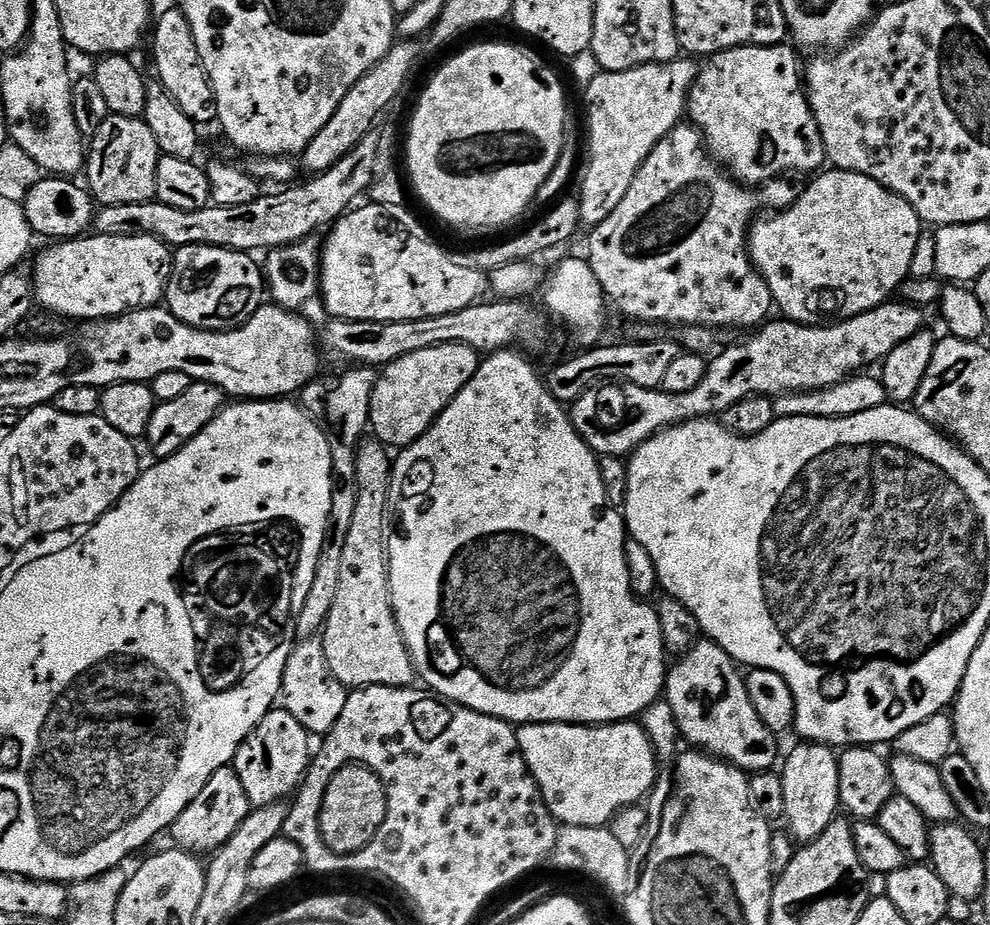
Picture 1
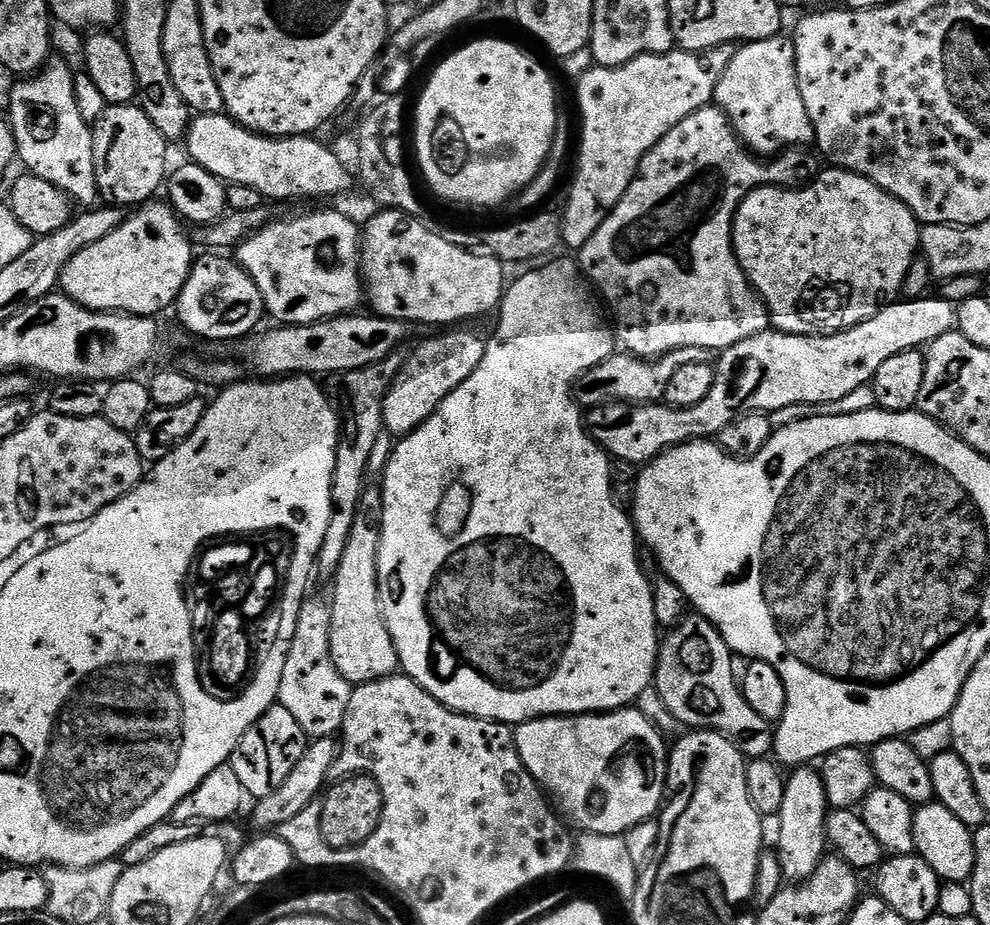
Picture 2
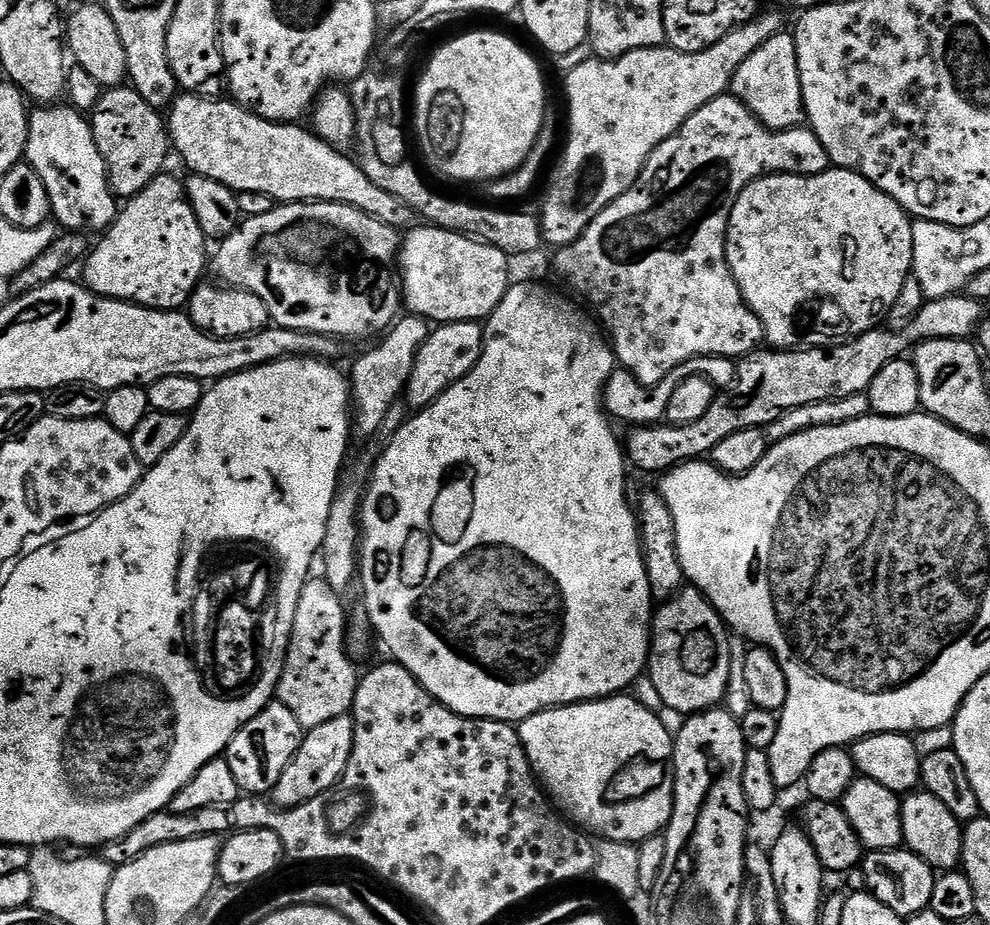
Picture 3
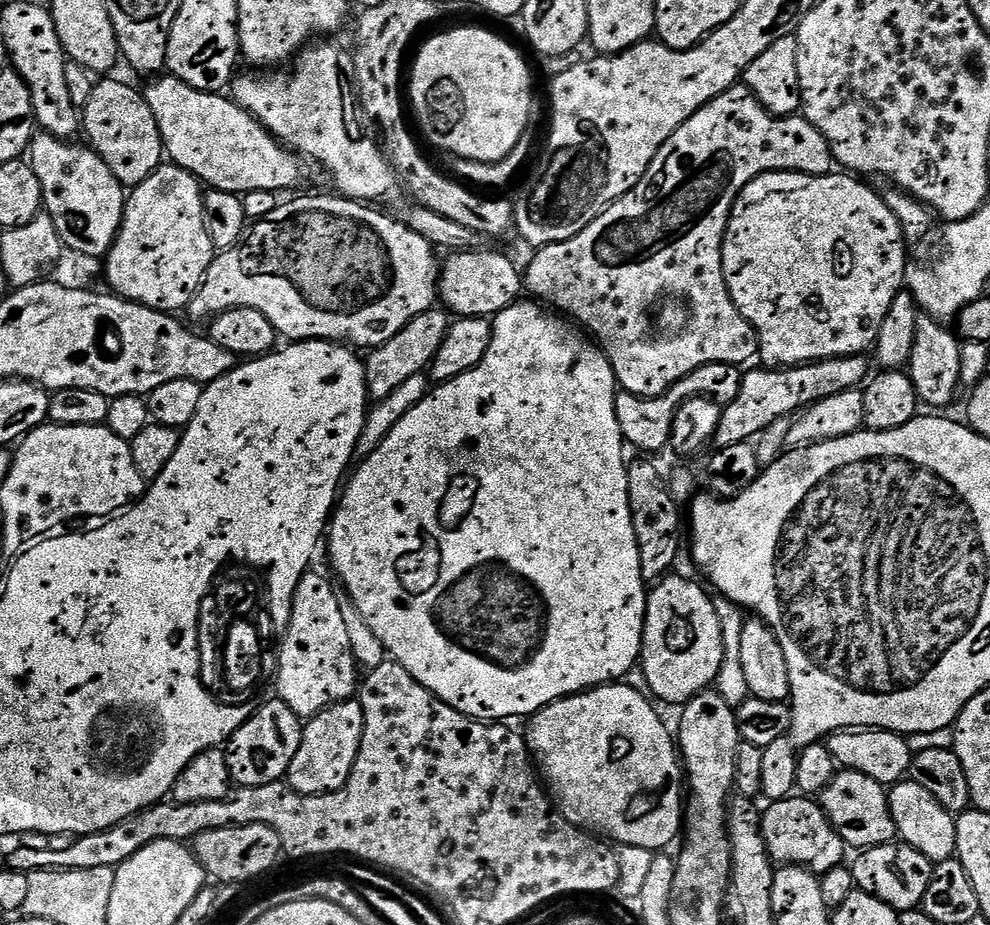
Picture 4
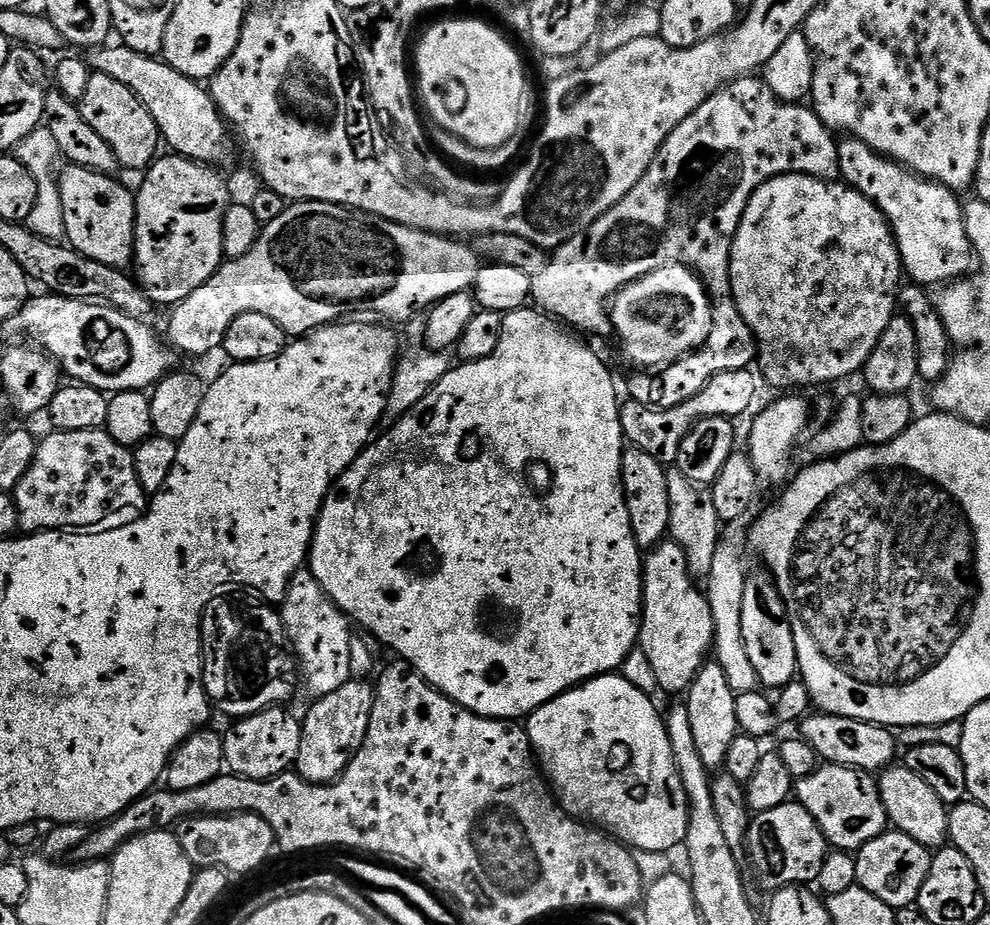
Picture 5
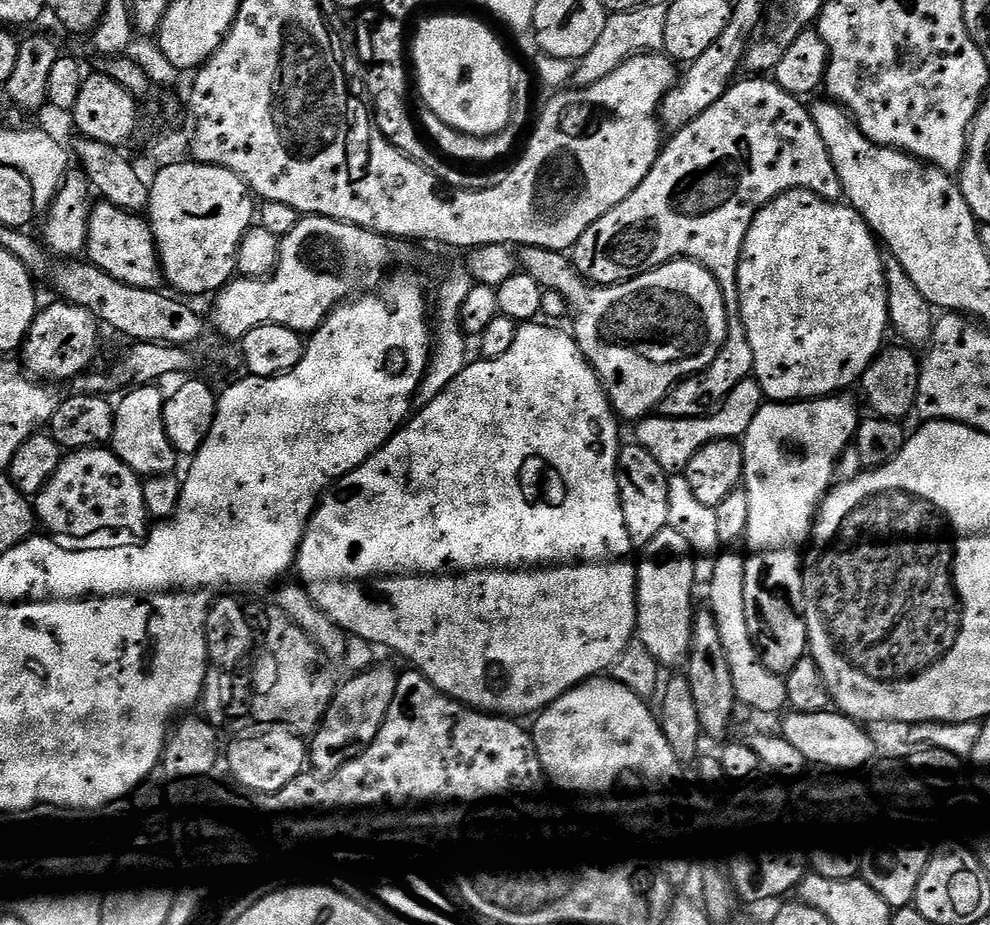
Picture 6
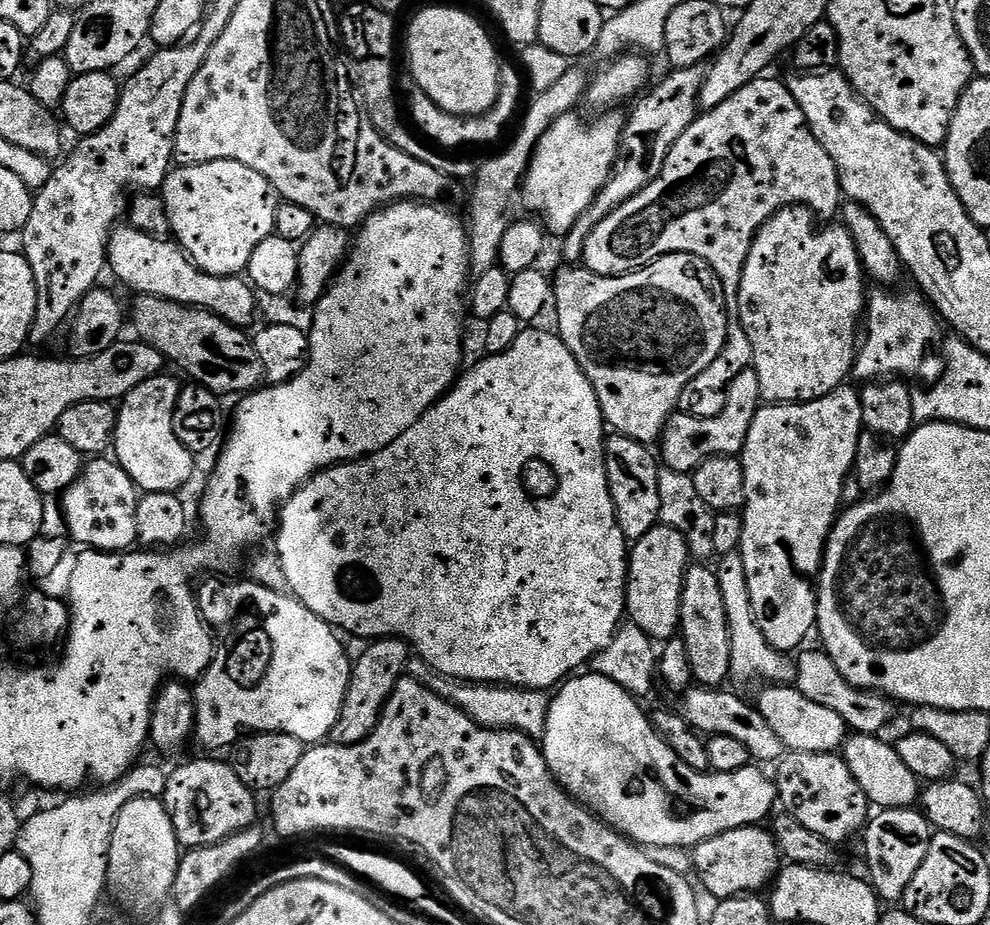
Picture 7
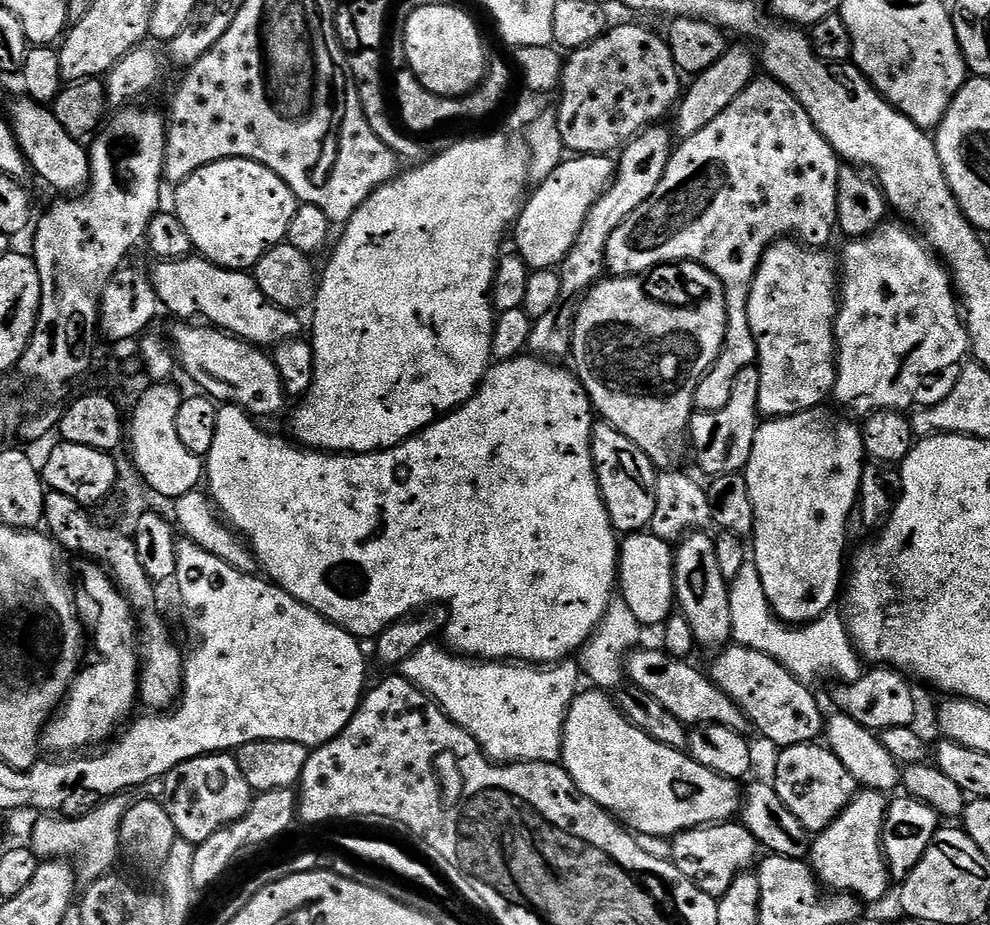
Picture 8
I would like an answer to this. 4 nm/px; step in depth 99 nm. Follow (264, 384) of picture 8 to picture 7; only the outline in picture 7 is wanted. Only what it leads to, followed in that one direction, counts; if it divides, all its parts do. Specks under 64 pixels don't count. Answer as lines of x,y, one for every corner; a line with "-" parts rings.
141,296
135,297
136,305
130,308
130,324
136,327
135,335
139,337
143,343
149,344
154,350
158,350
164,356
165,361
177,364
186,375
189,376
189,381
195,382
201,388
208,388
211,392
215,392
217,396
221,398
227,398
227,396
233,396
233,398
239,397
241,394
247,394
256,391
257,388
261,387
262,381
264,380
264,367
262,362
258,358
256,353
256,346
251,335
243,328
236,327
235,324
227,324
222,318
218,318
213,312
205,312
203,308
187,308
185,304
175,304
169,300
163,300
162,298
154,298
153,296

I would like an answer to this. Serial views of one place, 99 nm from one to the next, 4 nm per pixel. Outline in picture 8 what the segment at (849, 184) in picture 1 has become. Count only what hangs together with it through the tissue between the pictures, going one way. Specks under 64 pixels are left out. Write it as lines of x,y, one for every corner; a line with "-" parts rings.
785,238
771,244
764,252
764,258
756,271
756,277
750,290
748,299
748,317
750,318
750,330
754,334
756,343
756,364
760,369
760,381
758,382
758,406
759,415
764,418
777,416
793,416
799,412
808,412
812,408
821,407
824,399
833,395
836,386
836,313
838,311
838,264
835,259
827,256
827,251
813,250
792,238

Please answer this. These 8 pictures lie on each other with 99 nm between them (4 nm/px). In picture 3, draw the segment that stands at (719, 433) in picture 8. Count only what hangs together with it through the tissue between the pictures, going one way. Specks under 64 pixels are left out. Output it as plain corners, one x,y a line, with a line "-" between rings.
699,356
693,360
688,360
682,366
670,370
662,382
654,382
654,386
647,388
645,384
640,384
638,378
631,376
626,369
617,367
616,371
610,374
610,378
604,387
604,410
613,421
621,420
627,426
647,426
649,424
659,424
666,417
666,406
670,406
670,398
674,394
676,387
681,382
686,382
686,378
701,376
706,378
718,390
729,388
736,377
735,359
727,356

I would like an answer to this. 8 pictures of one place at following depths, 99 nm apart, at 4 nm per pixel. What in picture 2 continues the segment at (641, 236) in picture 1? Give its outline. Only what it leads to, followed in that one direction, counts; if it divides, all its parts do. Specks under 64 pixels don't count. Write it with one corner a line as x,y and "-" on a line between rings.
705,106
694,110
690,118
682,118
662,142
658,142
644,156
640,168
636,171
636,176
632,179
632,184
626,190
626,194
614,206
614,210
609,212
608,217
598,226
594,238
586,242
584,248
579,249
578,263
581,273
590,281
591,287
604,295
604,300
608,303
608,308
612,311
611,323
614,325
614,335
619,347
627,355
638,356
642,360
657,360
662,354
682,350
683,348
704,348
710,354
725,352
730,346
738,346
738,342
746,342
746,338
754,338
754,334
762,334
769,331
770,317
768,308
764,304
763,298
752,289
752,283
746,278
738,262
734,250
732,249
732,223
734,214
738,206
756,188
803,188
806,184
811,184
822,171
822,164
815,155
808,153
803,147
787,149
771,158
761,159
761,157
751,153
744,147
744,143
737,136
728,121
728,115
715,106

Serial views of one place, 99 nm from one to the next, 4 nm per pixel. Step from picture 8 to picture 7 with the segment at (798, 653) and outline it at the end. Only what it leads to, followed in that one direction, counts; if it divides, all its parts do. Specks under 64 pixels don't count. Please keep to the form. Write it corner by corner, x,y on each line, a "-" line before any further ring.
739,551
719,557
716,577
718,586
722,586
722,602
726,602
726,618
730,626
732,676
740,680
768,680
764,682
771,682
776,686
787,685
794,676
793,661
785,653
770,646
770,642
766,640
754,618
754,610
750,606
750,594
746,586
746,570
742,566

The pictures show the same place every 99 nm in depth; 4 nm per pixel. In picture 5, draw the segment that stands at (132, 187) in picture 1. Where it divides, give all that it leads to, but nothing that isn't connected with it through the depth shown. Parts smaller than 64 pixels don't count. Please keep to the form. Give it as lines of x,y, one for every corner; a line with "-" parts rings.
93,72
86,85
86,94
82,94
78,107
90,130
99,134
110,145
110,150
114,150
121,169
144,170
157,159
161,151
159,148
162,148
158,122
154,122
154,114
150,114
144,103
126,86
122,86
122,82
114,82
114,78
109,78
107,74

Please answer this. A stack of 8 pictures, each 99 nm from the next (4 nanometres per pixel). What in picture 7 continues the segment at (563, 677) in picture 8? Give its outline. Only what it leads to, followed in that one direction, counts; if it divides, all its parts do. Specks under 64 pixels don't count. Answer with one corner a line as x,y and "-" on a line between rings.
439,674
430,680
432,691
444,699
452,701
457,708
472,717
477,724
486,728
510,728
525,732
530,737
543,737
546,718
548,717
549,693
535,688
513,688
511,686
493,686
471,682
453,682

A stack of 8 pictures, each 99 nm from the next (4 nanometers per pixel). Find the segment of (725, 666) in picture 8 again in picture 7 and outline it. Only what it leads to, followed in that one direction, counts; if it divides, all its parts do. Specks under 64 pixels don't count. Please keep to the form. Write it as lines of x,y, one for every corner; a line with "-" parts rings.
768,686
758,699
762,718
770,722
774,734
782,738
785,749
794,752
836,752
843,749
850,729
844,719
818,702
810,702
795,686

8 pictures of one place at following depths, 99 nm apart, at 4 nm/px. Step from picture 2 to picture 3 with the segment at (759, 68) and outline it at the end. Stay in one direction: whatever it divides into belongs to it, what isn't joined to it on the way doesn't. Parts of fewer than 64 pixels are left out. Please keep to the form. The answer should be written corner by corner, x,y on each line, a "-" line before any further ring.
791,31
780,32
770,38
738,70
732,79
731,95
741,100
766,128
774,131
799,128
805,123
802,82
798,78
798,50

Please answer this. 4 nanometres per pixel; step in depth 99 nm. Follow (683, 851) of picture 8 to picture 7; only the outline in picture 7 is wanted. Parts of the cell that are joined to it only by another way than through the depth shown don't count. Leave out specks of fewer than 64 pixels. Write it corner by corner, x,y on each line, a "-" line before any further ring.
764,826
735,828
718,834
696,845
691,856
691,863
696,872
700,871
700,880
704,883
705,890
716,902
735,896
763,893
775,881
782,867
779,843

